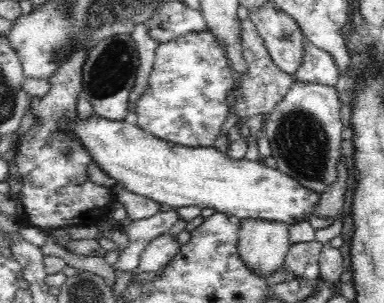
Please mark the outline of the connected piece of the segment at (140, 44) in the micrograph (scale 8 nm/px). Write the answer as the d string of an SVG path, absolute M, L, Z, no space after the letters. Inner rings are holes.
M145 24L135 25L131 35L137 46L139 66L138 71L136 71L134 87L130 91L129 120L134 119L136 101L140 99L142 93L147 89L148 79L155 60L155 50L158 48L156 41L148 35L148 27Z

